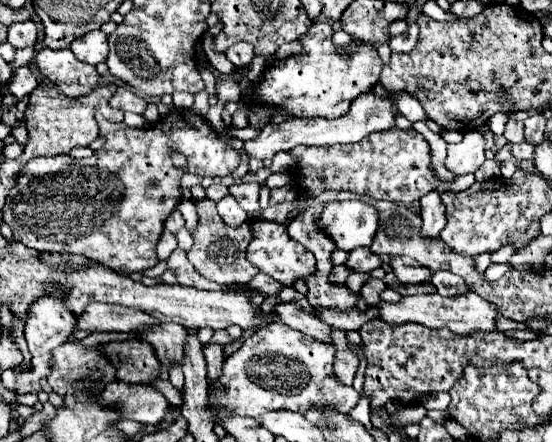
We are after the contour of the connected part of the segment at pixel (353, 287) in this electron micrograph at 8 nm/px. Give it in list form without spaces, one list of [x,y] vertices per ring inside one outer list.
[[[349,274],[345,286],[347,286],[353,294],[359,294],[361,286],[365,284],[365,280],[369,280],[369,274]]]

